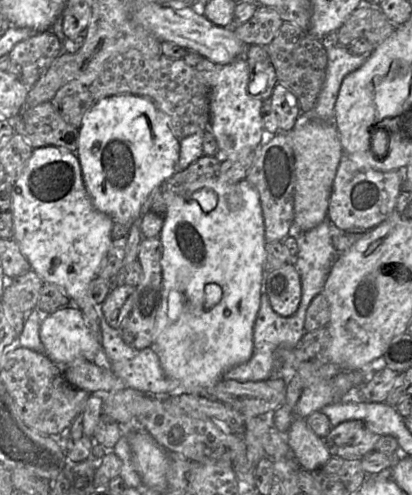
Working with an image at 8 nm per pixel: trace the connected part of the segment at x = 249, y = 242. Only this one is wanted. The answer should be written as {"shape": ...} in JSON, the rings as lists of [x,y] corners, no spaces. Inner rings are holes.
{"shape":[[[218,176],[199,179],[191,183],[183,194],[173,197],[168,202],[159,239],[163,247],[161,257],[162,301],[157,313],[155,333],[150,348],[153,348],[156,351],[165,374],[180,384],[180,391],[178,392],[200,394],[223,379],[224,374],[231,368],[248,362],[253,354],[253,327],[260,308],[261,294],[263,293],[265,262],[267,258],[265,224],[260,195],[247,179],[235,184],[226,183],[220,180]],[[204,187],[212,189],[218,196],[217,205],[210,212],[205,212],[191,196],[194,191]]]}

